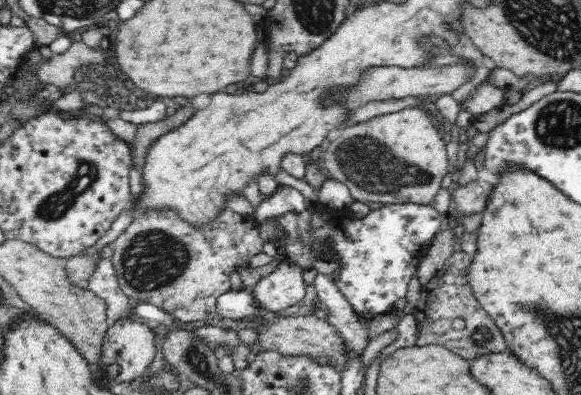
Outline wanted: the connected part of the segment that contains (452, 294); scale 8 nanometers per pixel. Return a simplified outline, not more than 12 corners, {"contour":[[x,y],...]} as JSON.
{"contour":[[457,248],[420,287],[416,345],[509,351]]}

